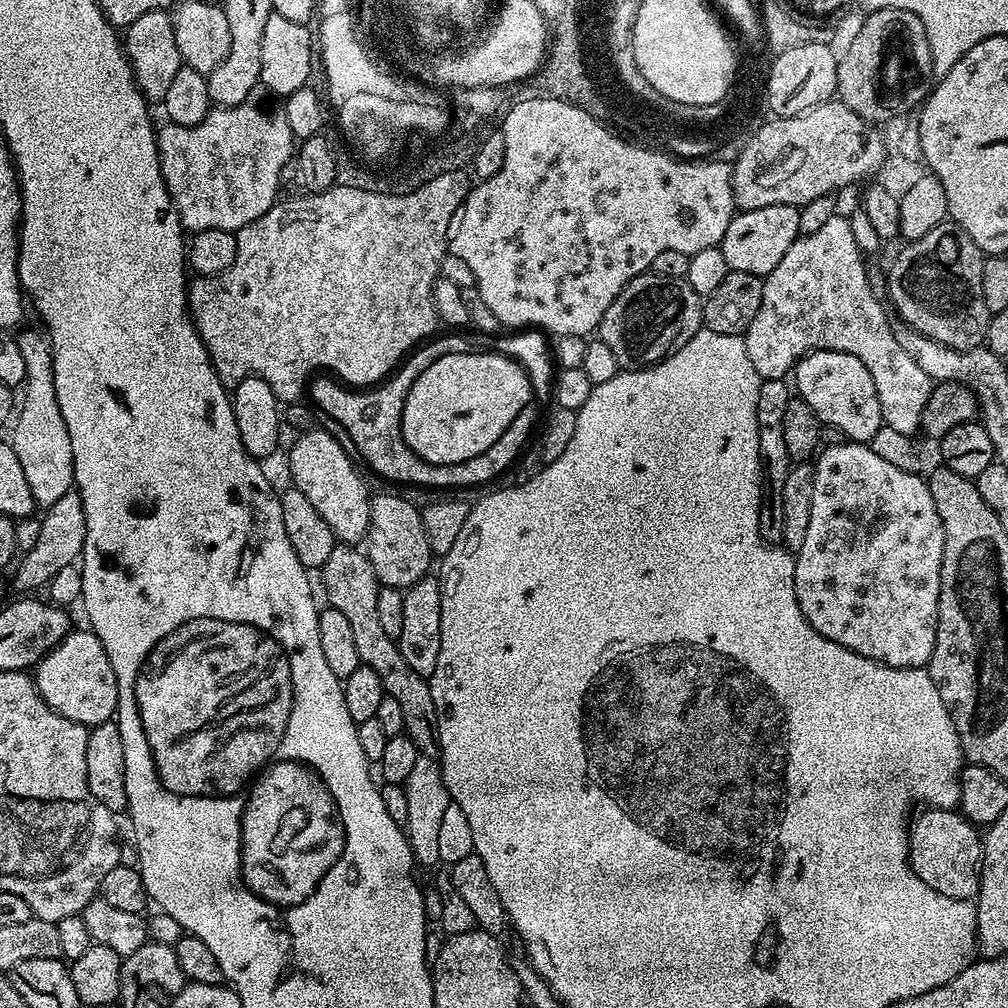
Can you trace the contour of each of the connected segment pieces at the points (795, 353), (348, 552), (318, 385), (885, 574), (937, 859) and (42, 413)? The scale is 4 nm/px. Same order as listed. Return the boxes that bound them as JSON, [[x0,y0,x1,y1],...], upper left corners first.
[[743,214,934,437],[318,543,439,757],[310,334,537,488],[794,442,943,668],[909,810,982,900],[10,327,74,506]]

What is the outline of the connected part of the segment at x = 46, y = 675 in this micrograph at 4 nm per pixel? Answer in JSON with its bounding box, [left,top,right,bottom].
[34,630,118,726]

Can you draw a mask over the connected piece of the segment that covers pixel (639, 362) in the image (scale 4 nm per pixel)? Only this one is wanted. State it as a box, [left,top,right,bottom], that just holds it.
[598,274,702,372]

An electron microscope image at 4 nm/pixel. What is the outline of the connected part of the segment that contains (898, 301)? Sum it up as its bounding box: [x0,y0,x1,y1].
[886,222,990,352]

